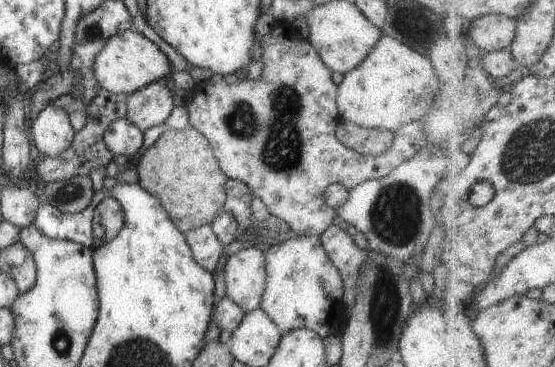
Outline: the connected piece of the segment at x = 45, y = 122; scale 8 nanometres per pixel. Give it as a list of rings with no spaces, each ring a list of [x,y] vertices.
[[[49,104],[38,113],[35,120],[28,126],[29,138],[37,157],[55,157],[60,151],[66,150],[73,139],[74,130],[69,125],[68,115],[54,105]]]

